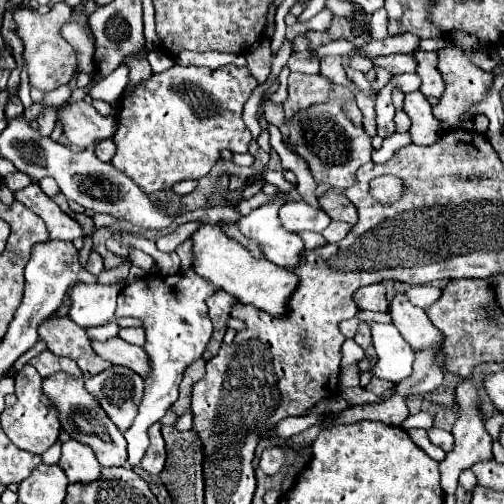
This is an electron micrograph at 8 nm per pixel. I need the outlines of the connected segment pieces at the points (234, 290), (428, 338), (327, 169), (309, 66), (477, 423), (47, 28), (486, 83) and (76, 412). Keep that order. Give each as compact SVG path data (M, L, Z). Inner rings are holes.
M200 221L200 227L188 237L192 241L192 269L204 281L212 283L218 289L228 291L244 303L252 303L272 315L286 313L286 301L292 295L292 289L298 285L298 277L284 267L272 265L270 261L256 259L240 243L228 239L218 225Z
M404 291L394 295L394 299L390 303L390 315L392 315L392 323L398 327L402 337L416 351L424 349L424 347L430 347L432 343L438 343L444 337L432 325L432 321L424 313L424 309L416 307L408 301L408 295Z
M334 85L334 97L326 103L316 103L308 109L300 109L294 117L284 117L284 107L278 103L264 105L264 117L270 125L276 125L282 133L282 141L290 145L290 149L302 157L316 181L316 185L328 183L338 191L346 191L356 183L356 171L368 163L372 157L372 139L368 137L362 125L354 125L346 113L344 103L354 99L354 93L346 87Z
M306 50L300 53L292 53L286 66L291 72L298 69L304 69L305 74L317 74L320 70L319 58L310 51Z
M462 379L458 383L458 387L454 389L454 399L458 405L458 419L452 427L452 435L454 435L454 449L450 453L446 453L446 459L440 461L440 473L442 473L442 489L446 495L452 495L458 487L458 477L464 469L468 469L470 465L474 465L476 461L484 461L484 459L492 459L492 437L488 435L486 427L484 427L484 419L480 415L480 397L478 397L478 389L476 383L472 379Z
M56 3L48 13L38 13L30 9L14 11L16 33L24 45L22 55L24 55L24 65L28 67L30 85L34 89L40 89L42 93L48 93L60 85L70 83L72 75L78 71L78 53L60 33L60 29L70 21L70 15L72 15L72 7L68 7L66 3Z
M444 47L444 49L438 51L438 71L444 77L446 89L444 89L444 93L440 97L440 103L432 109L432 113L434 113L434 117L438 119L438 123L442 125L444 131L458 129L462 117L476 103L480 103L488 95L488 91L492 87L492 81L494 81L494 75L482 71L480 67L476 67L476 65L472 65L468 61L464 61L464 53L460 53L460 49L456 49L456 47Z
M54 373L44 379L42 389L44 389L46 397L50 397L52 403L56 407L60 407L62 429L66 429L72 439L78 439L78 441L90 445L102 467L114 467L114 465L124 467L126 465L126 459L128 459L126 439L116 429L116 425L112 425L112 421L100 409L100 405L96 405L96 399L92 395L88 395L88 391L84 389L84 379L74 379L66 373Z

